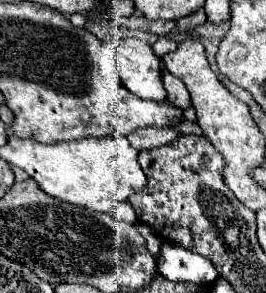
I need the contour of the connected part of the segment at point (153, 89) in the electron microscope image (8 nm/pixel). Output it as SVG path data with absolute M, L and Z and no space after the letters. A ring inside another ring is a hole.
M125 38L117 48L117 72L135 96L165 102L163 90L163 60L153 52L151 44L139 38Z

